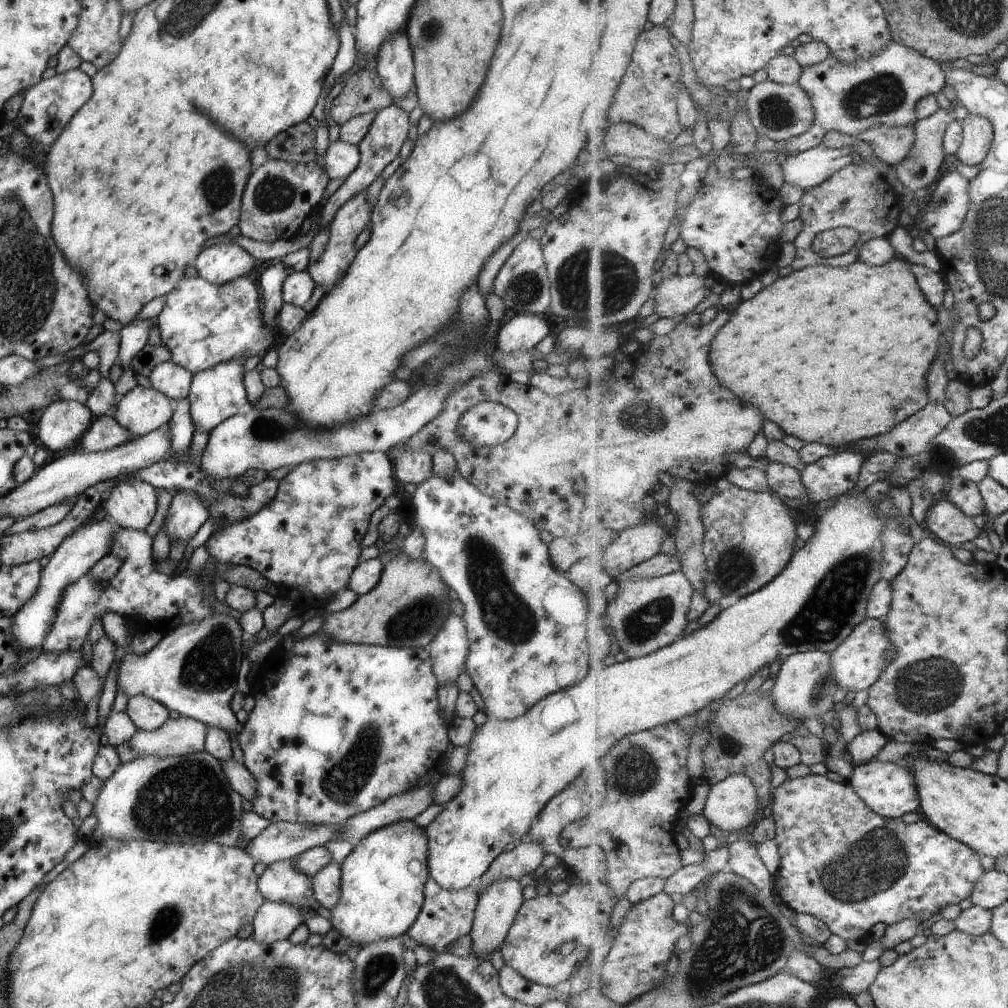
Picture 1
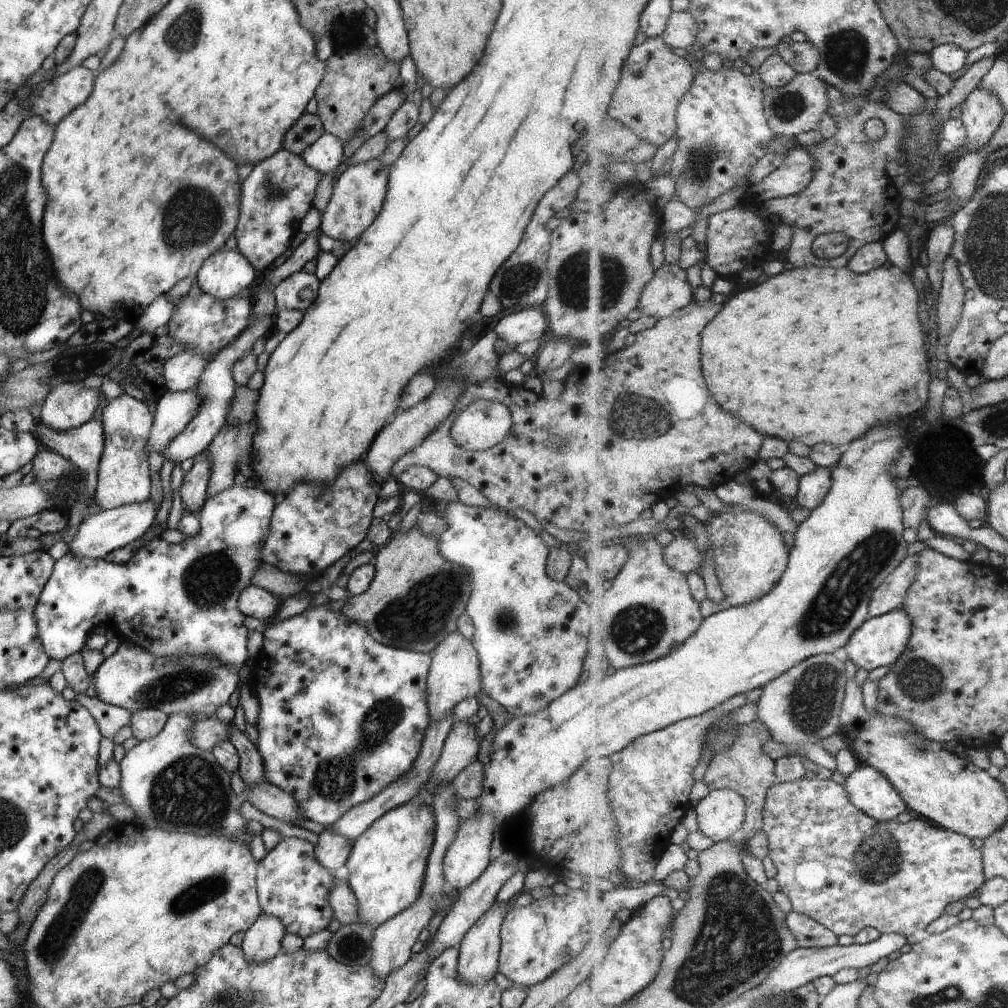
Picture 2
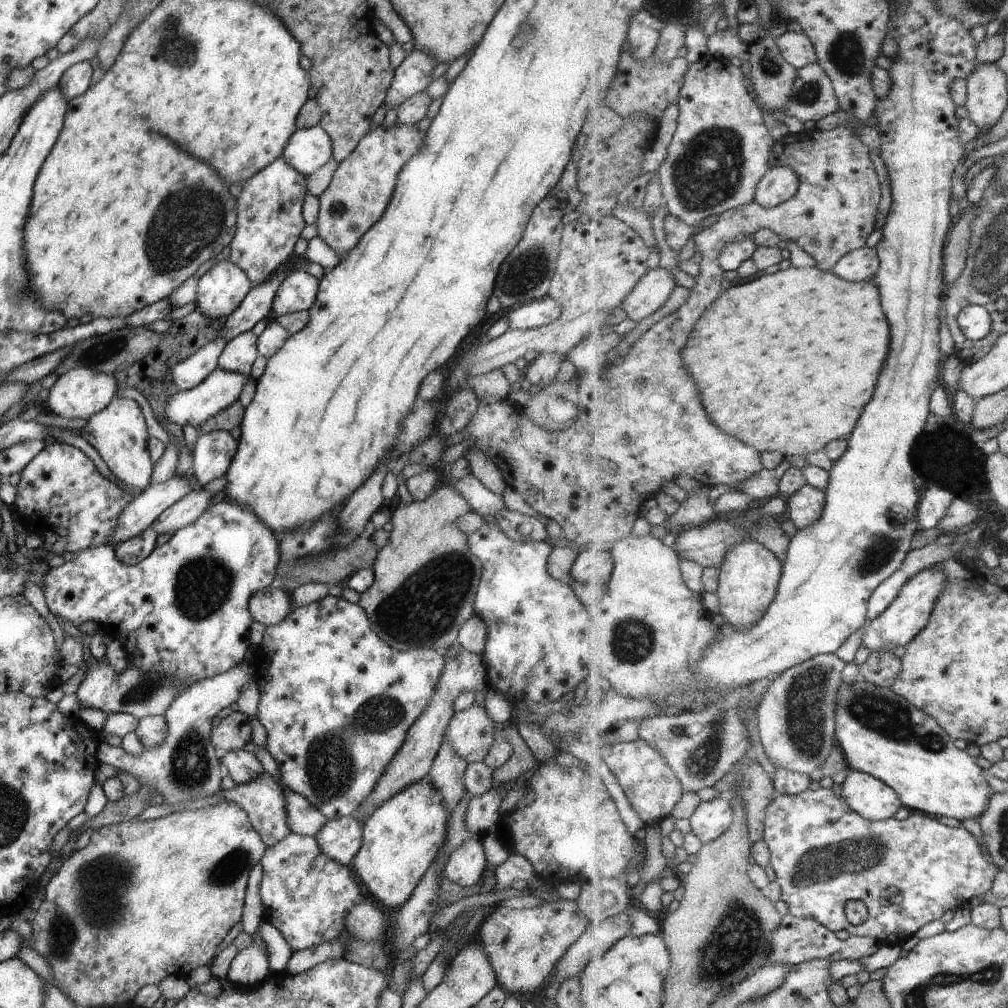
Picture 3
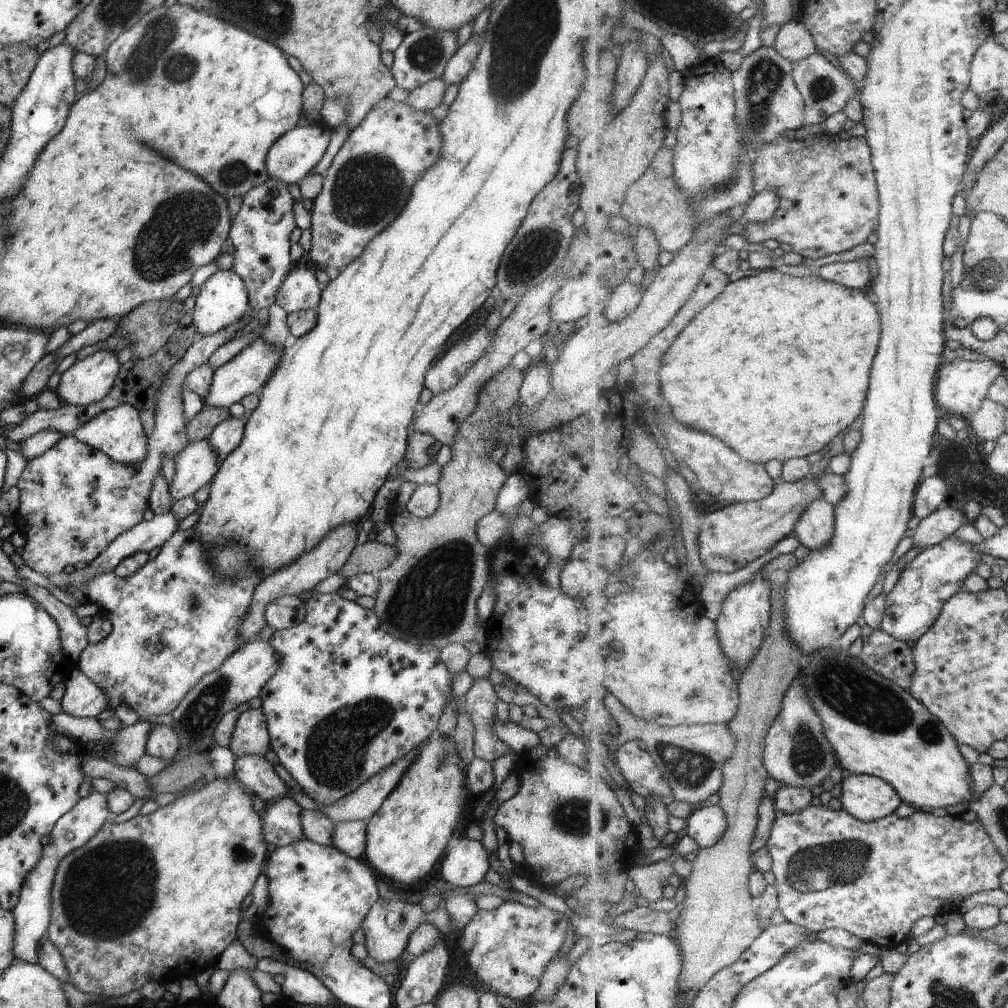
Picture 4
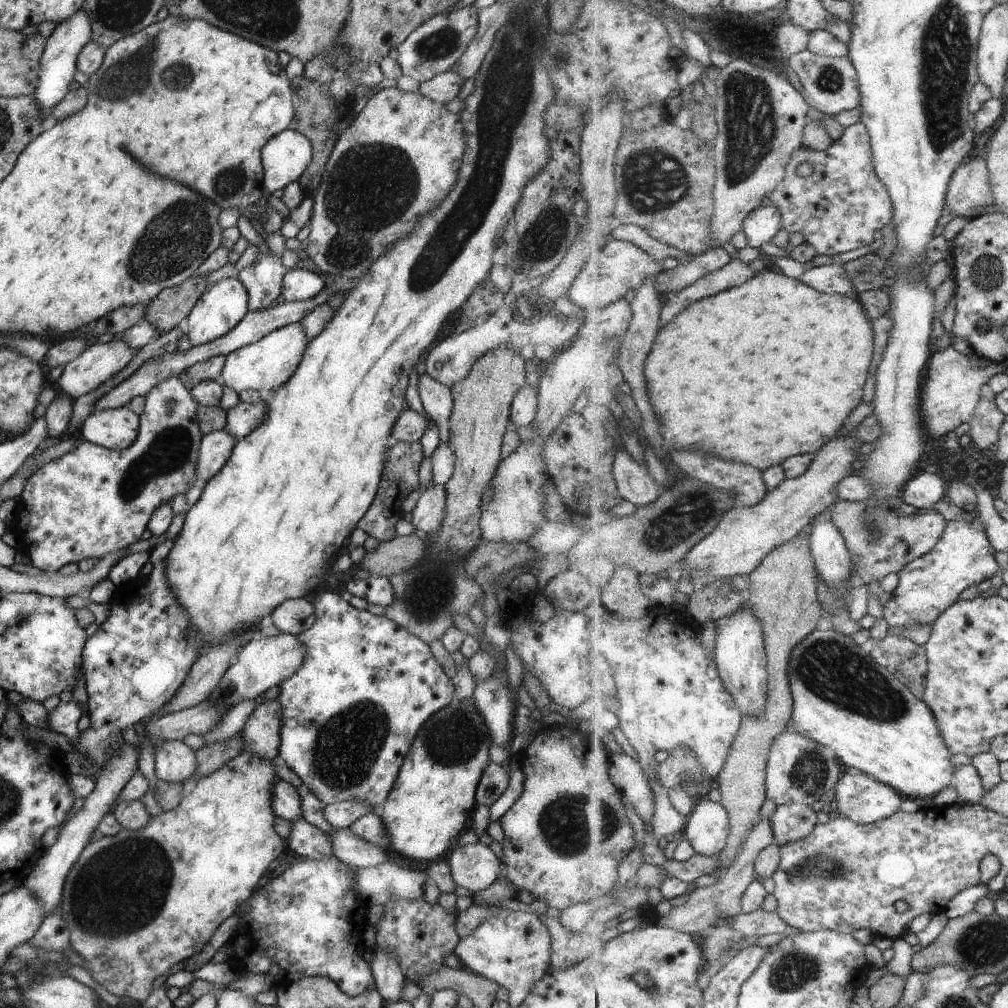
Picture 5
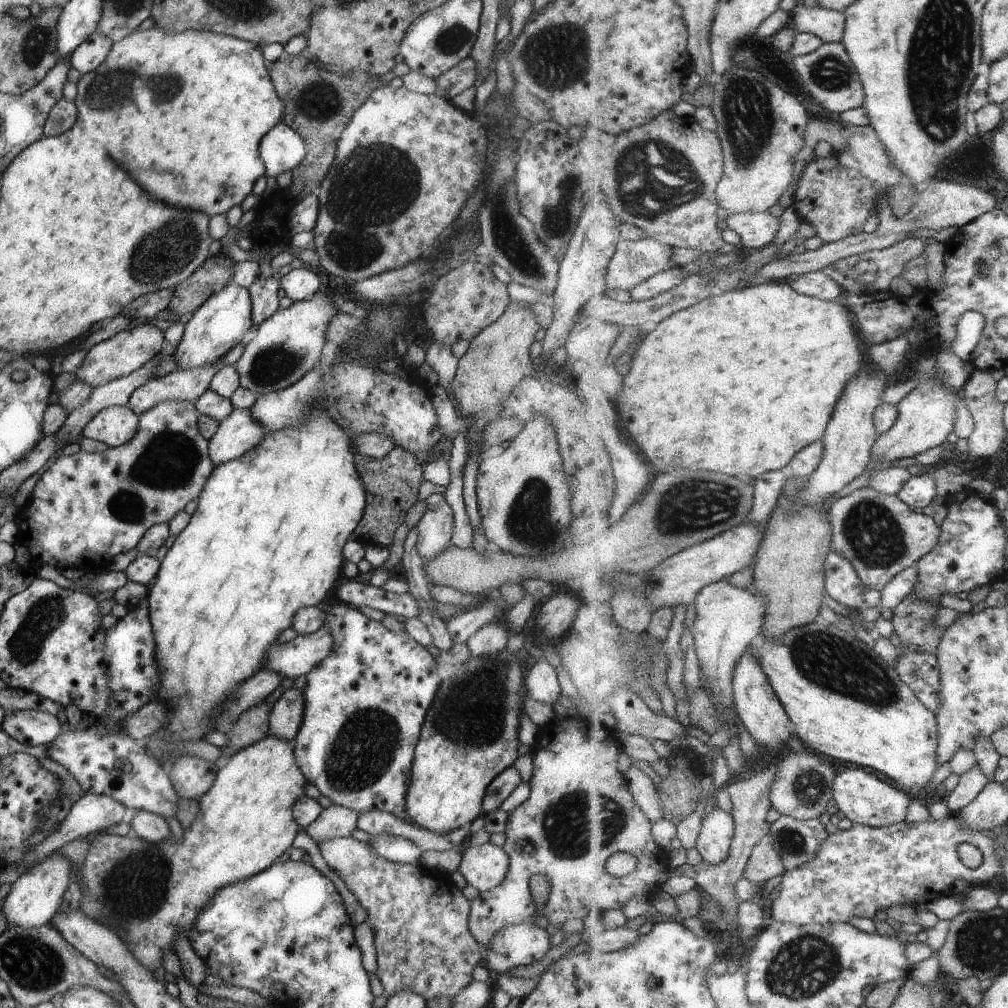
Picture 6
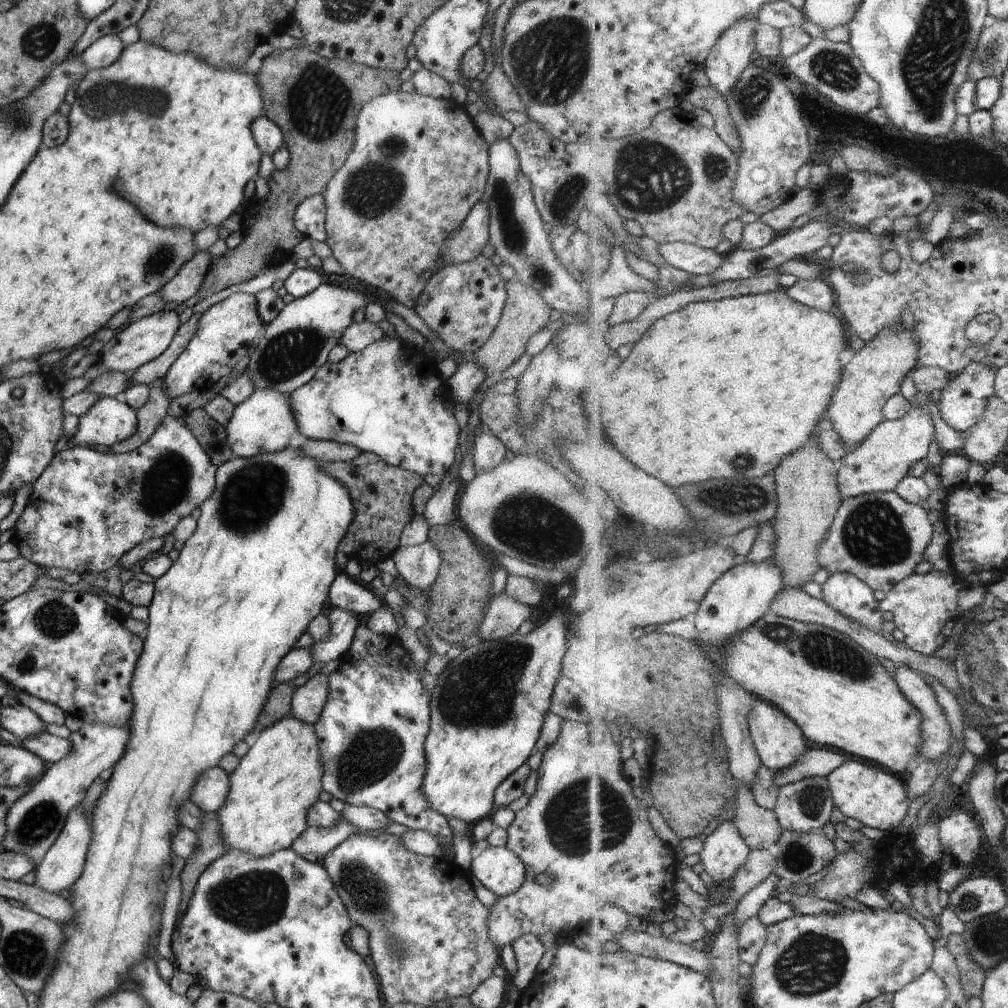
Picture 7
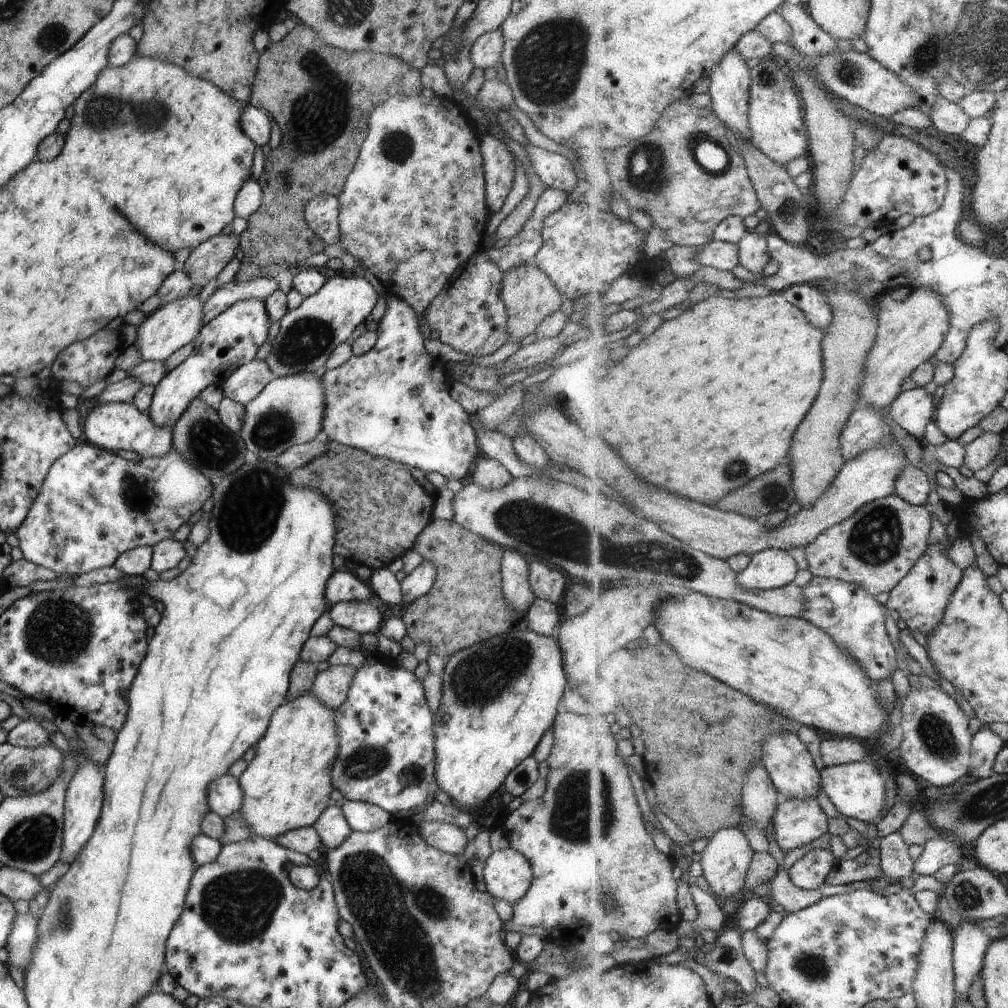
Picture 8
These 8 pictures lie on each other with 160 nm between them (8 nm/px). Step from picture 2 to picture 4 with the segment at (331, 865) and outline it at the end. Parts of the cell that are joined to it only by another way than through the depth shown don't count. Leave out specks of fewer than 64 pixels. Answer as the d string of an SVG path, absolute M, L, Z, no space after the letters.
M361 819L335 823L332 834L333 846L357 859L364 853L367 821L368 819Z

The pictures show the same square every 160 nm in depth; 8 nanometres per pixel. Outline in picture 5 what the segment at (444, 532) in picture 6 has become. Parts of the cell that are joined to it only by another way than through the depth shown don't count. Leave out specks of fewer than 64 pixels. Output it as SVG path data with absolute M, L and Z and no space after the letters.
M433 485L417 498L415 507L410 511L415 533L424 537L436 532L446 513L445 501L444 485Z

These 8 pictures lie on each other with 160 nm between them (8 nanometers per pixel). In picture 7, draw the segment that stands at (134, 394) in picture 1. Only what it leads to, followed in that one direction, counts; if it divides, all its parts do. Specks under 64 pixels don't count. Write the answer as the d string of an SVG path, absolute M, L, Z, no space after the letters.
M101 397L79 417L79 426L69 445L106 447L129 438L137 430L136 412L120 397Z

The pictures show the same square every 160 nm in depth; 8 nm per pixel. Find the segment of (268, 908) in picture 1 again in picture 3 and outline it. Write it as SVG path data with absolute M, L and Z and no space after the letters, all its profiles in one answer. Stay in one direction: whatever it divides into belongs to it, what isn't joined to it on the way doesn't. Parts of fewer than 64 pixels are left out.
M255 942L237 951L228 967L226 978L238 987L253 987L261 984L269 973L267 952Z

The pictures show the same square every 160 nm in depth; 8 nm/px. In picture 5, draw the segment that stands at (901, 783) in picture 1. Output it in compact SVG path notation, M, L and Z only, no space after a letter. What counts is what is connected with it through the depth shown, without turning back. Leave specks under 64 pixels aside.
M864 772L845 773L836 784L835 791L839 814L860 825L875 824L895 815L896 812L900 811L899 808L901 808L905 798L897 789Z

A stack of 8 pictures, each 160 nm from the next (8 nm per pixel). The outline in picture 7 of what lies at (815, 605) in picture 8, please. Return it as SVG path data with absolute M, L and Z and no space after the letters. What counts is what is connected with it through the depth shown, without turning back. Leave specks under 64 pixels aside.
M849 573L831 575L822 584L824 602L850 620L861 624L865 629L881 632L883 629L883 611L873 590Z

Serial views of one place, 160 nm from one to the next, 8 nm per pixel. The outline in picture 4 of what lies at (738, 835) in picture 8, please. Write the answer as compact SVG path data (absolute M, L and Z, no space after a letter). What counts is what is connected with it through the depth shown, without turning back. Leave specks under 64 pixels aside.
M720 804L703 805L695 809L686 820L684 834L693 837L700 849L708 849L719 844L728 830L728 814Z

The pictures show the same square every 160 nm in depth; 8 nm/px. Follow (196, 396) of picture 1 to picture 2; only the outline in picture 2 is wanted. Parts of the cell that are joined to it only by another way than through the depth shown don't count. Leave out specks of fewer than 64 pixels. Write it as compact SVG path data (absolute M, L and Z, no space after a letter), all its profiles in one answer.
M270 315L251 316L249 324L243 328L242 334L239 334L231 344L227 344L223 350L219 350L214 359L206 366L206 369L199 377L198 384L193 388L200 398L199 410L183 427L183 430L175 438L169 440L160 450L160 454L164 458L163 461L179 465L185 458L193 458L213 440L215 434L218 433L224 424L228 406L231 404L231 399L236 389L236 384L231 374L231 365L238 361L239 357L251 350L255 340L263 338L263 333L269 328L269 318Z

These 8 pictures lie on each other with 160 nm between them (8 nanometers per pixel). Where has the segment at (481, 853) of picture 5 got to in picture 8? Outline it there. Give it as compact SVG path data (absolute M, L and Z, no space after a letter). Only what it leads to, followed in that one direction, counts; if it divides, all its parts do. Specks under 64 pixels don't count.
M510 847L495 850L484 862L483 882L488 895L511 905L527 892L533 878L527 860L519 852Z

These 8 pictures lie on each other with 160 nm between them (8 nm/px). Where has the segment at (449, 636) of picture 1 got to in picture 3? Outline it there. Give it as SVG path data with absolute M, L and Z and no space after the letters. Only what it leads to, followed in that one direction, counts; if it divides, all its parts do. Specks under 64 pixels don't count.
M459 647L458 653L450 661L445 661L442 673L432 694L432 702L427 710L422 712L417 722L413 723L406 732L405 740L395 752L389 764L385 767L383 774L372 788L372 791L354 808L354 812L360 813L359 822L363 822L382 802L391 795L404 789L408 784L419 781L431 768L432 760L436 755L443 738L444 730L452 717L454 708L452 700L464 690L472 690L485 694L487 688L486 668L480 654L469 653Z

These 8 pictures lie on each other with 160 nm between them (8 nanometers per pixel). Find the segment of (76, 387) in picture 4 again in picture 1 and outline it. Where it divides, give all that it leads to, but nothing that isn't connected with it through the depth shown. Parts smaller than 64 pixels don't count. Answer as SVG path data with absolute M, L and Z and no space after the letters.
M54 400L35 415L37 438L34 445L47 448L51 453L77 448L89 426L91 413L84 403Z

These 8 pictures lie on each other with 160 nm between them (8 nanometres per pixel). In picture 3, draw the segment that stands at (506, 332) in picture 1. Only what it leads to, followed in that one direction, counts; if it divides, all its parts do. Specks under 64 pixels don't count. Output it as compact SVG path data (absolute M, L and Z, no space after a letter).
M546 294L513 308L506 315L509 329L519 331L553 322L560 315L560 304Z

